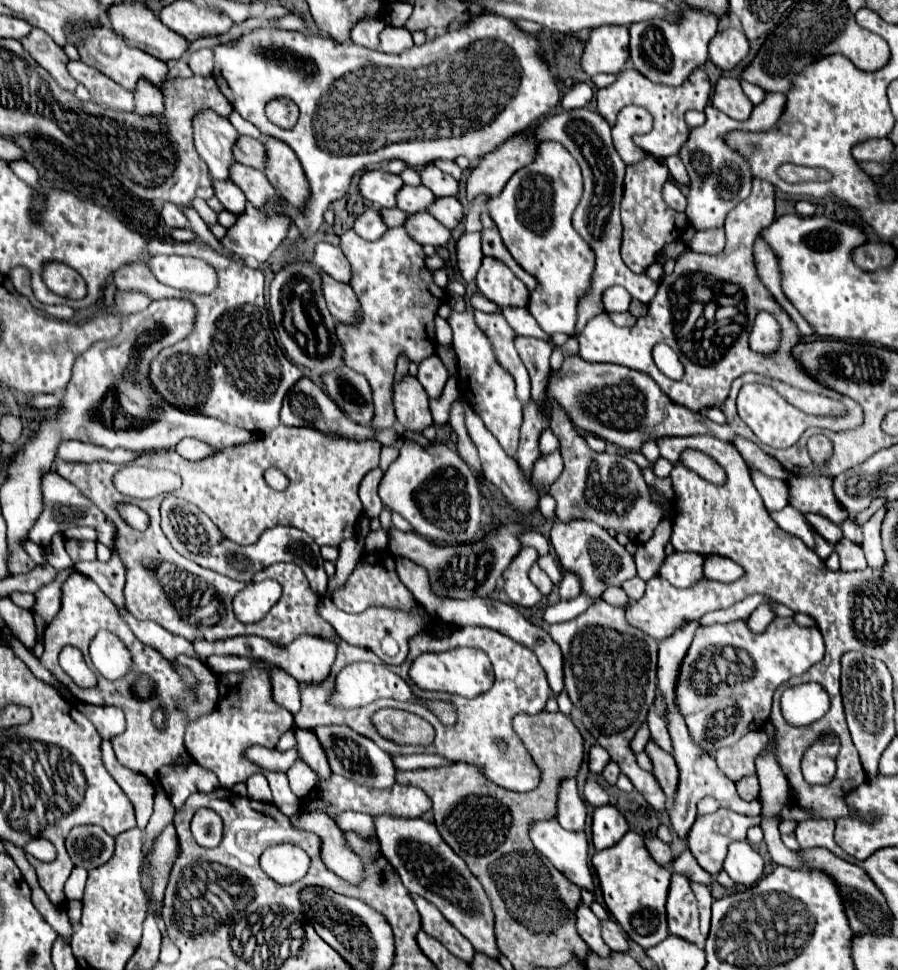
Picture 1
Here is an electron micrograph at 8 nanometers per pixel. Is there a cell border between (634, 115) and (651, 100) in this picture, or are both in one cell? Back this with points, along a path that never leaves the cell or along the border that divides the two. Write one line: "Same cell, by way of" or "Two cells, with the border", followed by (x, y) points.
Two cells, with the border (612, 126), (616, 125), (617, 115), (626, 106), (640, 105), (644, 107), (652, 115), (653, 128), (642, 135), (635, 135), (633, 141), (636, 143)

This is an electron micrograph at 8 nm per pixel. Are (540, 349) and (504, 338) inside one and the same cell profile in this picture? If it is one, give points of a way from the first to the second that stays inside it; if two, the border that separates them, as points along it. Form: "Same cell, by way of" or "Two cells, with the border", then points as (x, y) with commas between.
Two cells, with the border (517, 335), (515, 345), (517, 351), (519, 352), (520, 358), (524, 363), (524, 366), (527, 368), (531, 380), (531, 400)

